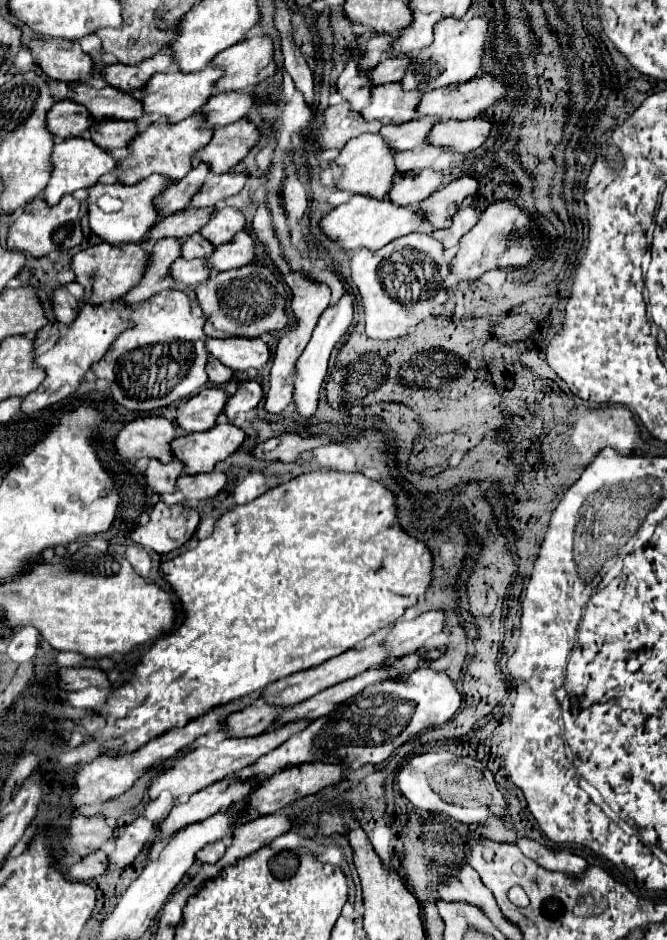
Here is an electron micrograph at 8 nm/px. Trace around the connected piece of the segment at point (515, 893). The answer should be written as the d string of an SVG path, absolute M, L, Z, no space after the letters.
M520 886L510 888L508 898L510 898L512 904L516 904L516 906L528 906L528 896L526 896L526 892L524 892Z

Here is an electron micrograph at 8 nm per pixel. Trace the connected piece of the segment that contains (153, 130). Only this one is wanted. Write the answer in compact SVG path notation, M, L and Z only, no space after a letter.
M196 112L188 120L176 122L176 124L168 122L168 118L162 118L160 122L152 122L144 132L140 132L128 144L132 154L118 162L118 170L122 172L120 182L136 184L136 182L148 178L150 174L164 174L172 180L182 180L192 170L196 152L206 148L206 144L212 140L212 134L214 134L214 128L204 126L204 114L200 114L200 112Z

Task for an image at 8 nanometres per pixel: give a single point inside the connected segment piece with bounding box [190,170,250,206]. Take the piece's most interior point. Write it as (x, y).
(222, 186)

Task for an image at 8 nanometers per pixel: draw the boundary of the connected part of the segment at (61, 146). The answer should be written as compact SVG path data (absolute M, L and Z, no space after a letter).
M80 136L56 142L56 148L52 152L52 162L54 162L52 180L48 182L48 186L44 190L44 198L50 206L58 204L64 194L72 194L80 188L90 188L90 186L98 184L100 176L108 174L116 166L116 158L106 148L100 148L90 138L80 138Z

